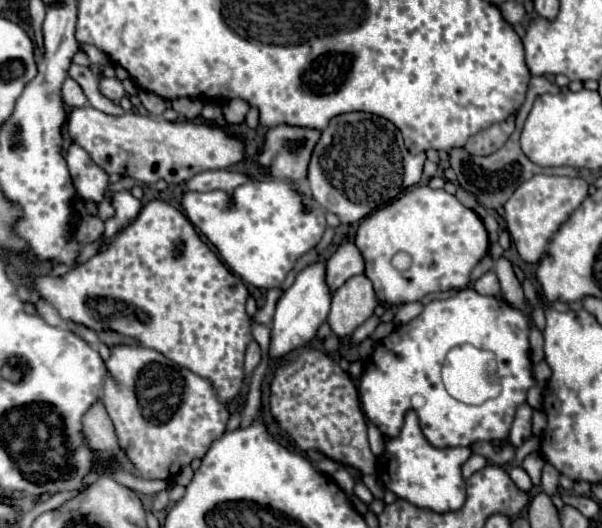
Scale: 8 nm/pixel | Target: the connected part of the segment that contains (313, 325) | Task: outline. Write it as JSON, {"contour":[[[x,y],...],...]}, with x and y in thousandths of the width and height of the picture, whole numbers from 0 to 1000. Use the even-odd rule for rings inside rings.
{"contour":[[[533,496],[513,500],[507,511],[493,519],[490,538],[460,572],[460,587],[457,587],[453,614],[450,614],[447,678],[463,686],[483,667],[507,659],[523,640],[530,617],[540,610],[547,595],[547,572],[550,572],[550,557],[540,538],[540,500]]]}

